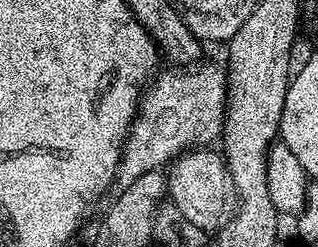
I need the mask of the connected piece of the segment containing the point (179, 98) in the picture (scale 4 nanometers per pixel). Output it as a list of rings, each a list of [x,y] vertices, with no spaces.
[[[200,60],[190,66],[189,71],[183,67],[168,68],[168,73],[160,72],[148,84],[139,99],[139,110],[135,113],[135,121],[127,133],[127,141],[123,144],[123,159],[119,163],[117,174],[117,185],[120,190],[129,187],[135,179],[139,179],[146,172],[162,170],[188,147],[207,147],[212,144],[210,141],[218,142],[222,138],[223,118],[227,107],[227,71],[220,62],[218,65],[215,61],[207,60]]]

